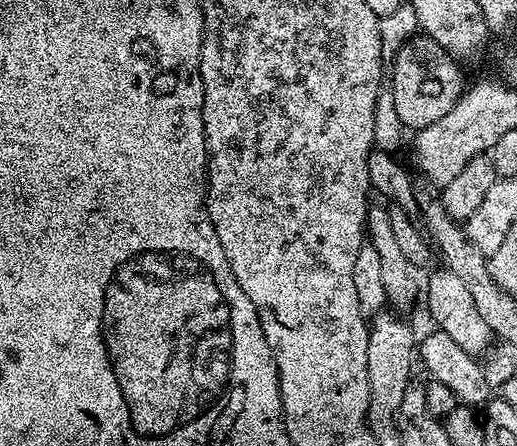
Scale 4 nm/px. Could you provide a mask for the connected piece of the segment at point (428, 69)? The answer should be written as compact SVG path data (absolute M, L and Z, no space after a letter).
M415 35L400 47L389 69L389 91L397 106L397 115L408 130L418 131L429 127L429 123L437 123L449 107L459 102L459 97L465 92L459 65L456 58L426 35Z

